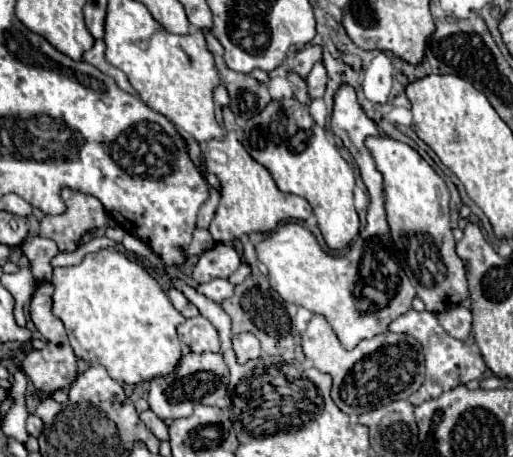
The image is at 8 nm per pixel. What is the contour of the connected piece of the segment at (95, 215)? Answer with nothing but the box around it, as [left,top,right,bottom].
[40,189,106,251]

